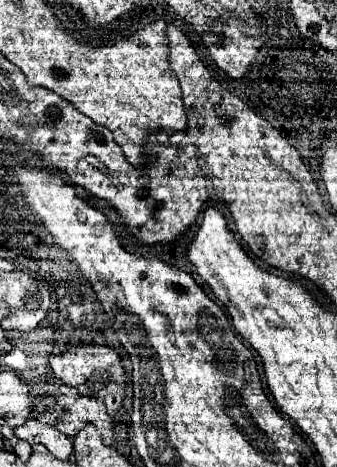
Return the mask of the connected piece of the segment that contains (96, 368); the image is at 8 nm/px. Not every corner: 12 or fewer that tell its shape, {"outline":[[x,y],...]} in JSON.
{"outline":[[75,345],[51,369],[113,417],[125,397],[115,349]]}

